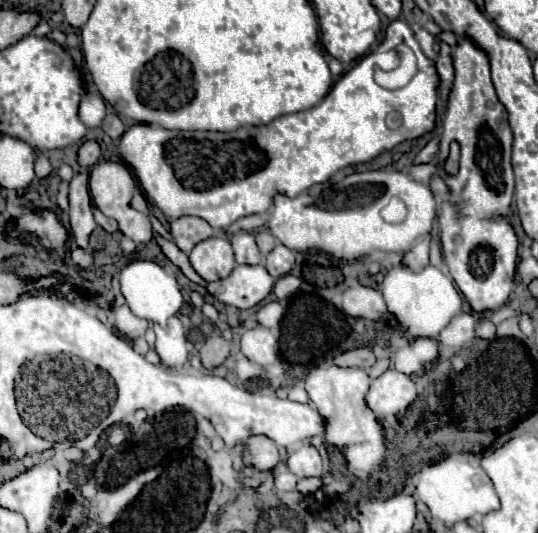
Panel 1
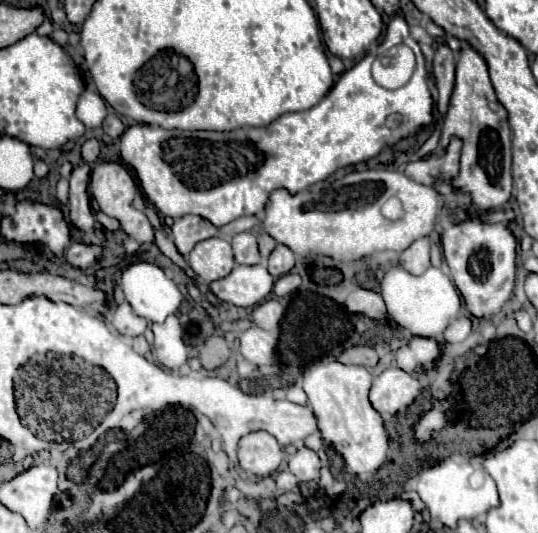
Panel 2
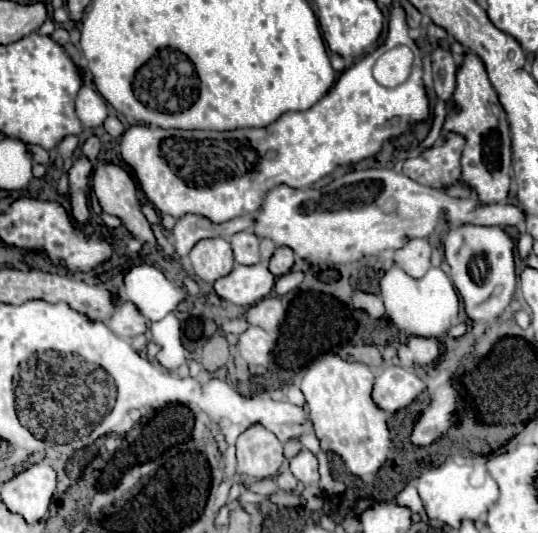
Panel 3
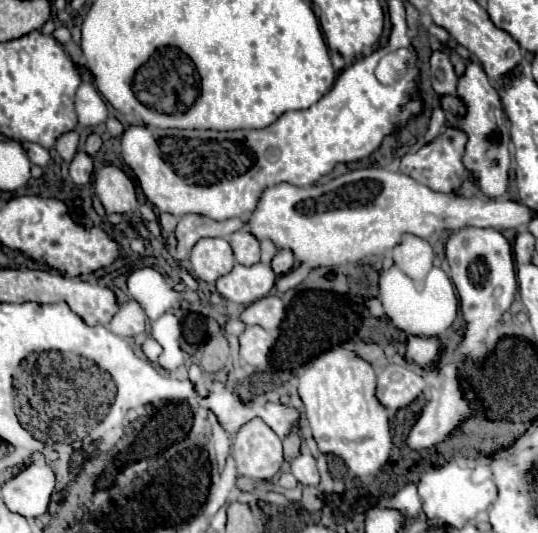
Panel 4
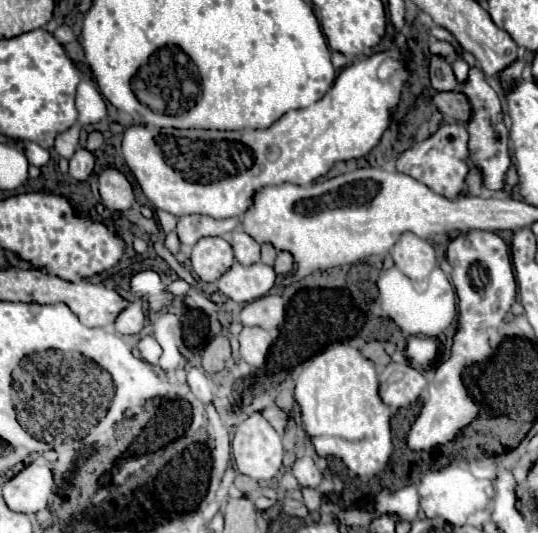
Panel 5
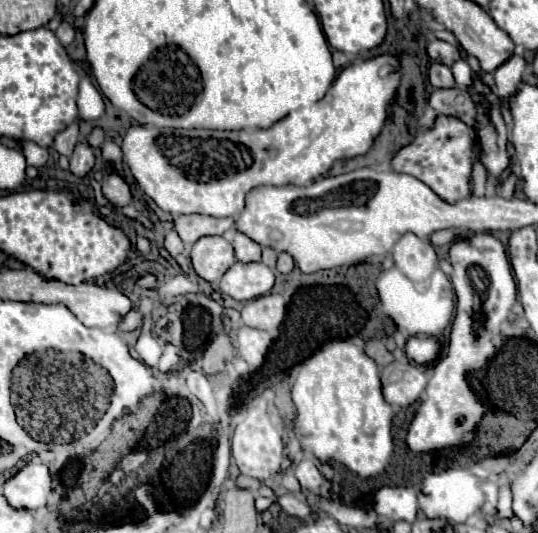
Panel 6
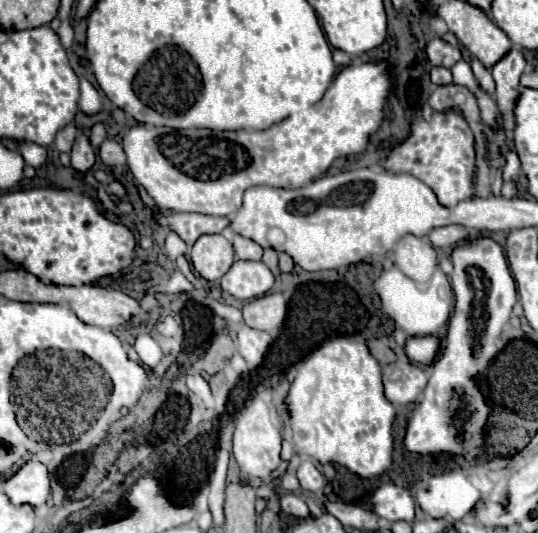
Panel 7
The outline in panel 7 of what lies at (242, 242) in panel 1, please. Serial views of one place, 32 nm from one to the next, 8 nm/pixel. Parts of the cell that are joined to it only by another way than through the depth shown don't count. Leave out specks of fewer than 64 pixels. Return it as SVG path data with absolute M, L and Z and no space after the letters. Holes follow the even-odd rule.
M234 234L232 244L234 244L234 252L238 260L260 260L262 258L262 246L250 238Z

